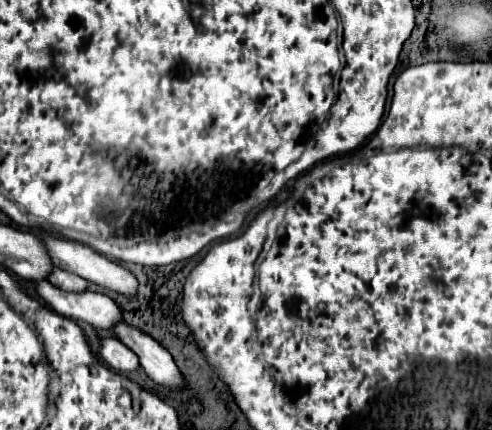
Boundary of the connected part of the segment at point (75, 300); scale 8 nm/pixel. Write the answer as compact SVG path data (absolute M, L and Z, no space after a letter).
M48 280L36 282L36 292L58 314L72 320L88 322L94 328L112 330L118 322L122 322L122 312L118 304L106 294L90 292L90 290L72 294L72 292L54 288Z

